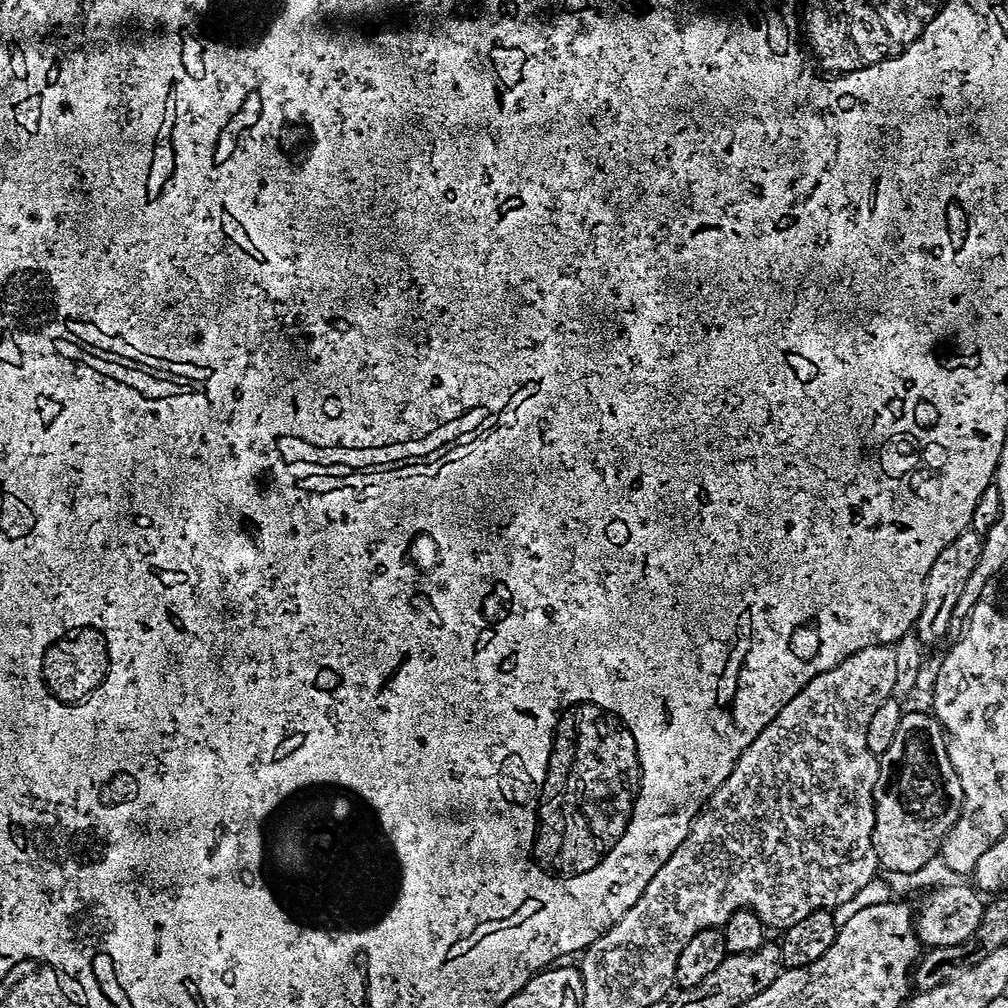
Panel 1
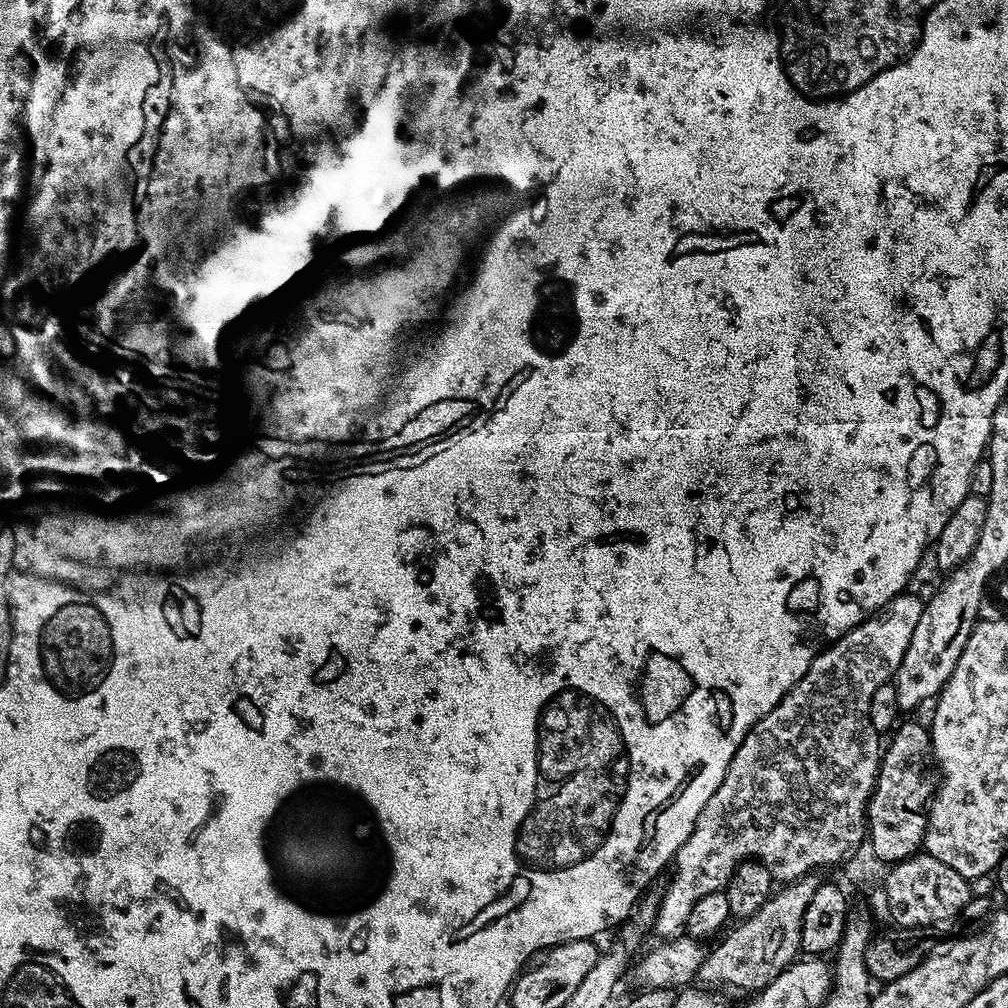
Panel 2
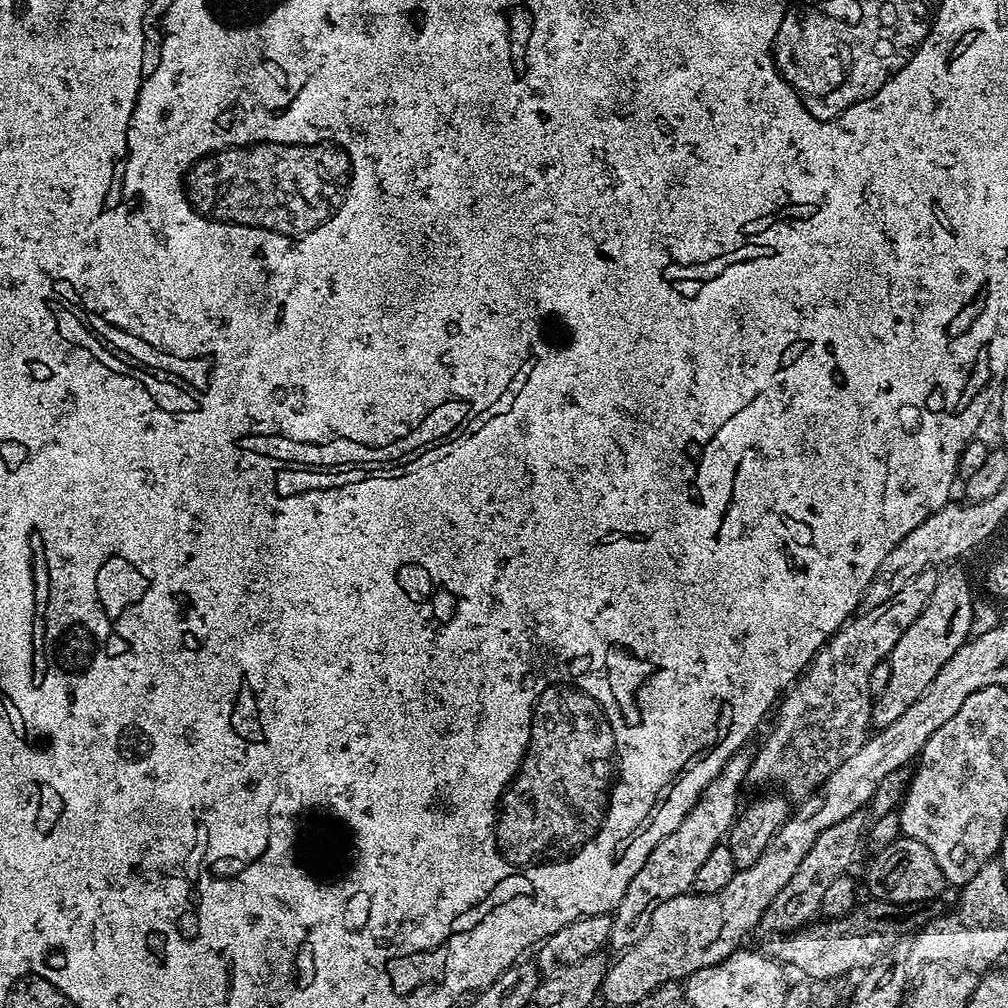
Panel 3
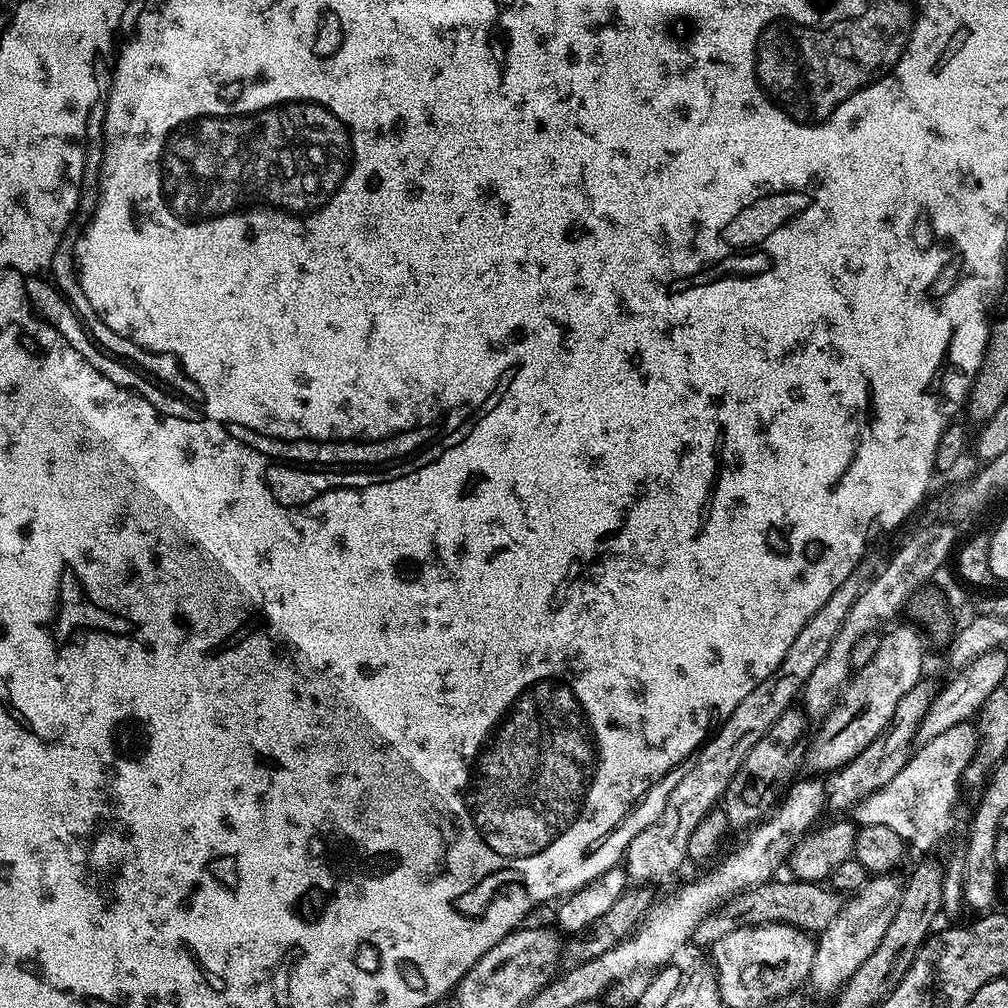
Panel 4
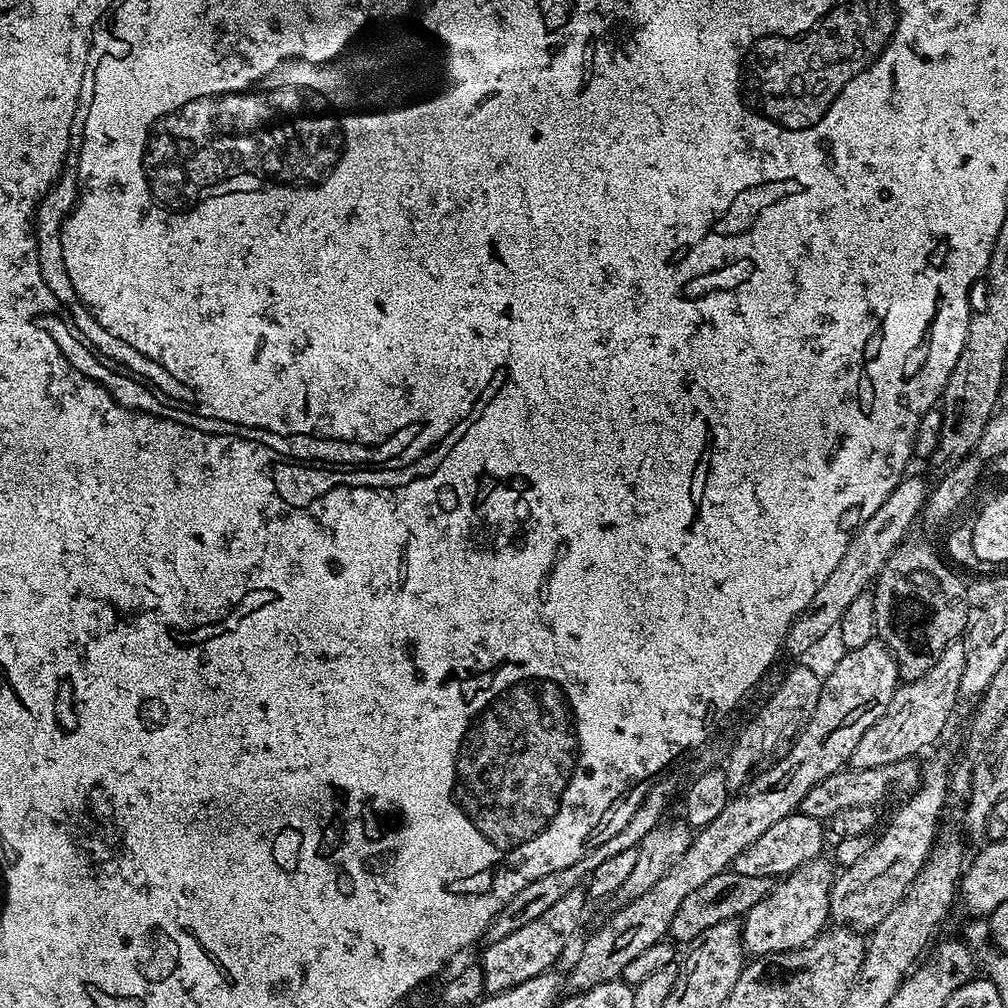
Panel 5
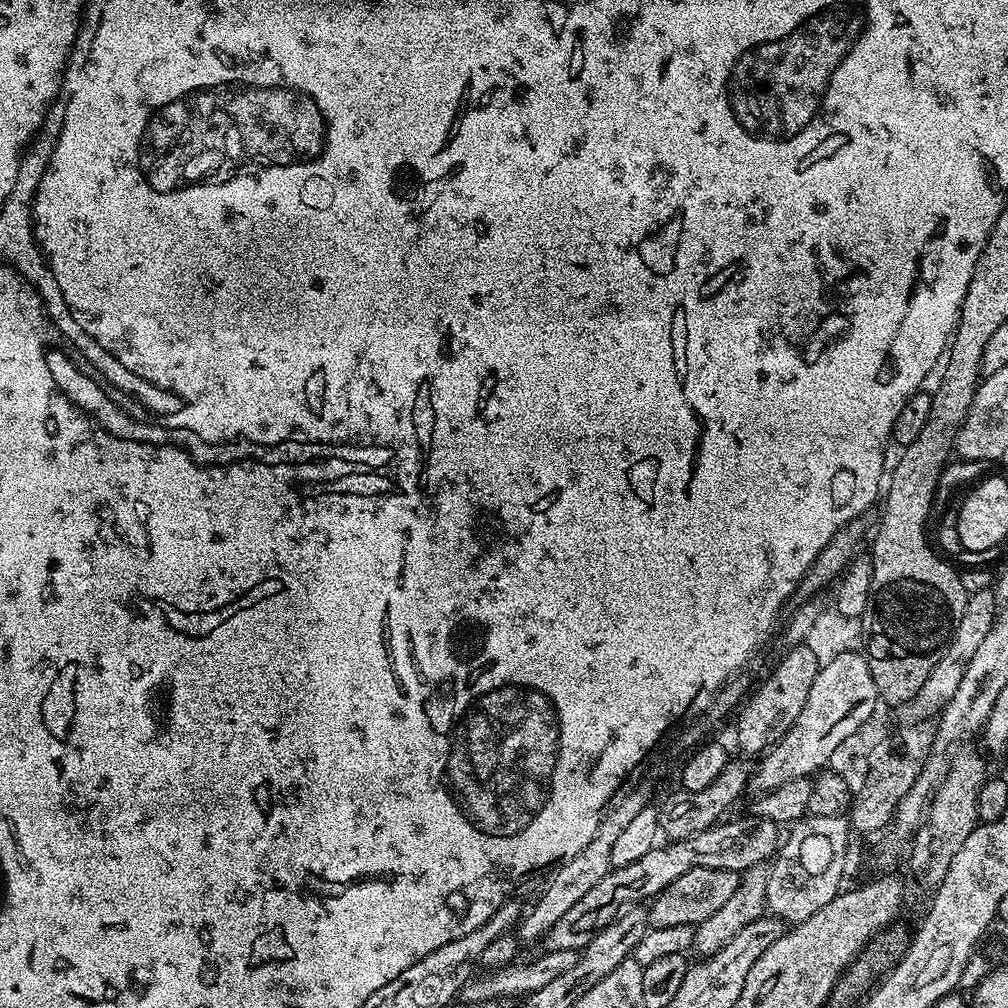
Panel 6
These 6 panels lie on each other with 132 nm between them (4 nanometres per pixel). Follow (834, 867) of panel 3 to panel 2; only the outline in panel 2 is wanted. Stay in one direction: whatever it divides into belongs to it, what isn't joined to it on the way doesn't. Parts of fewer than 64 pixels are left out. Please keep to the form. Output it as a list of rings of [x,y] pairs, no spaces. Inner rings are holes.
[[[812,874],[785,883],[781,887],[784,889],[781,892],[780,889],[773,891],[757,912],[741,919],[737,928],[729,927],[711,945],[712,952],[710,948],[705,955],[698,973],[699,983],[712,990],[737,988],[740,992],[748,992],[744,994],[755,994],[771,980],[778,978],[778,974],[782,974],[801,951],[803,915],[810,906],[817,885],[817,877]]]

